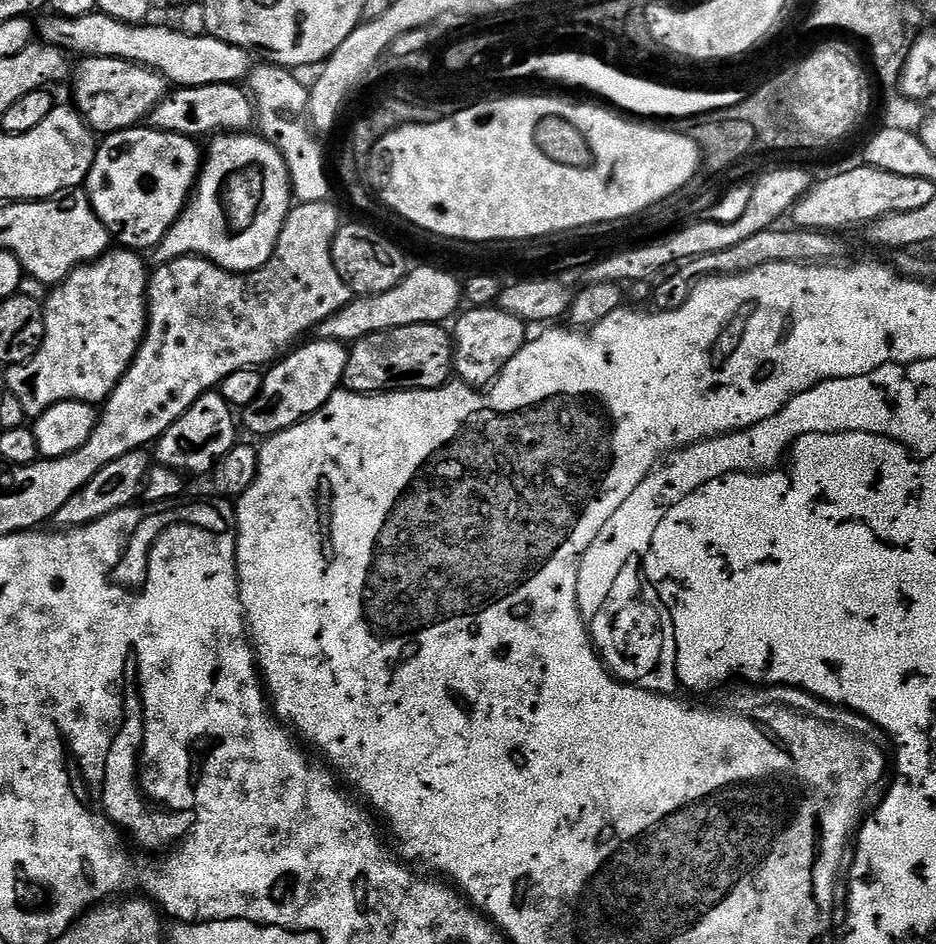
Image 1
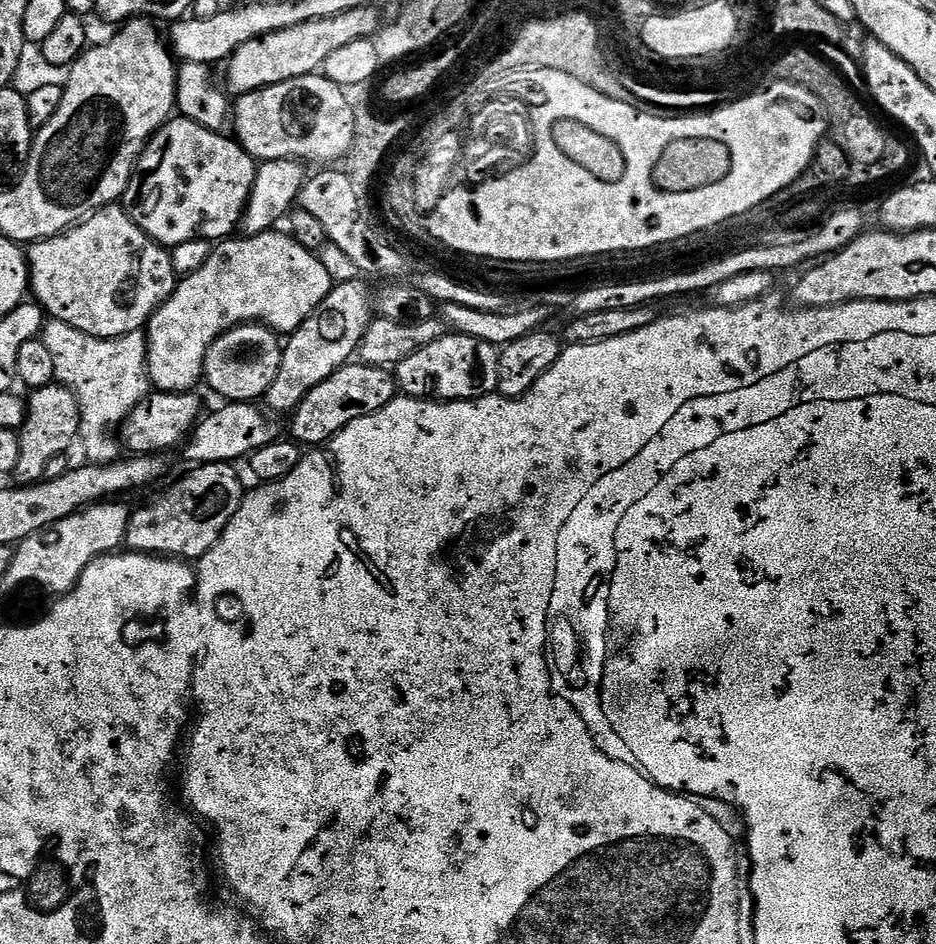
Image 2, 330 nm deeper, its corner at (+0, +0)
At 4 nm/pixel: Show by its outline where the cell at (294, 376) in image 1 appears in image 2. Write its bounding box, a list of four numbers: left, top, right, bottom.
[183,402,281,465]

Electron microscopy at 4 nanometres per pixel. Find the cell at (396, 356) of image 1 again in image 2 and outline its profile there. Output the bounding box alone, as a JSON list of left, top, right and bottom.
[291,362,397,446]

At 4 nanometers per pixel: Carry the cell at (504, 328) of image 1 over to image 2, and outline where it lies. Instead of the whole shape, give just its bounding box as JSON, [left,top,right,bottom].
[394,334,498,402]

